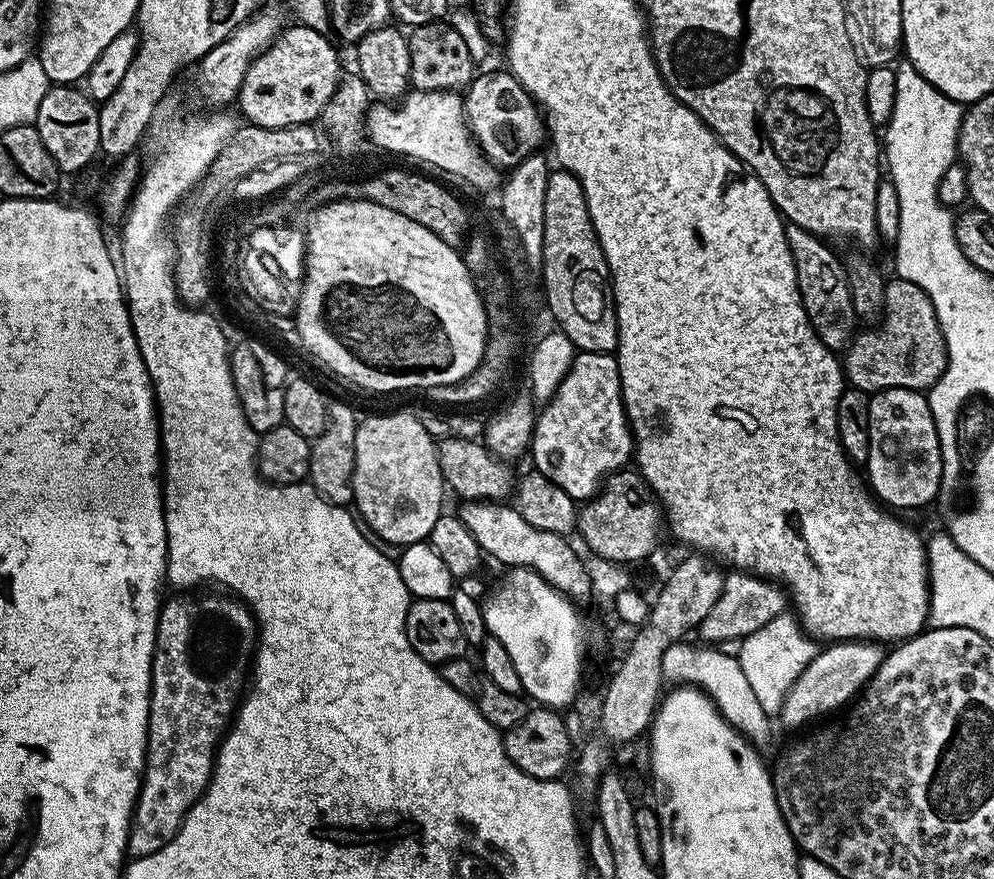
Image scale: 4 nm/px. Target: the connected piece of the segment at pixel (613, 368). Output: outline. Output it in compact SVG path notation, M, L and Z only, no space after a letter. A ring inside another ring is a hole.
M577 351L573 358L572 365L568 373L562 378L561 384L558 385L556 393L553 394L551 400L543 405L542 411L536 417L536 426L532 430L532 442L530 445L530 456L532 452L532 460L535 471L541 472L546 478L550 478L550 482L554 482L558 486L562 486L562 490L566 490L566 494L570 494L573 500L584 502L584 492L588 492L588 484L601 484L609 474L623 469L624 464L629 463L630 457L634 452L634 441L632 439L632 429L628 423L628 416L624 412L624 400L620 396L620 371L616 365L615 355L607 352L582 352ZM576 480L588 480L588 484L584 484L584 488L576 488Z

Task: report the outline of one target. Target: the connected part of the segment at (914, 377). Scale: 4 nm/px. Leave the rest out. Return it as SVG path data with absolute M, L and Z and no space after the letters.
M892 278L885 283L884 315L878 326L869 328L872 328L869 332L857 331L842 356L842 371L851 387L875 394L891 388L924 392L936 385L948 365L948 351L938 322L938 314L934 310L934 302L930 302L927 294L918 286L914 286L914 282Z

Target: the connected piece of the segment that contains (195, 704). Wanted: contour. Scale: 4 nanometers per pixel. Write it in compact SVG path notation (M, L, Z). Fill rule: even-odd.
M176 594L173 600L165 599L160 609L160 619L156 621L156 649L152 655L152 697L150 698L150 706L148 707L148 758L144 762L144 779L140 786L140 792L136 796L136 807L132 814L132 827L128 830L128 851L129 857L135 858L138 856L149 856L158 850L162 850L162 846L166 846L166 842L170 842L178 834L178 830L182 826L182 822L186 818L186 814L198 802L200 795L208 789L208 784L212 780L212 765L216 762L216 750L220 747L221 740L224 739L224 733L228 731L233 719L234 713L242 699L242 693L246 688L246 677L250 672L250 661L254 656L254 649L258 643L258 629L256 627L256 617L248 610L247 604L241 602L239 599L233 598L228 594L220 594L224 596L208 596L205 600L196 601L192 594Z

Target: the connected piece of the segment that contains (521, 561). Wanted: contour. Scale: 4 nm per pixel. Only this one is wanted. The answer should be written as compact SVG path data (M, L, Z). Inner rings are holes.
M465 500L459 506L461 508L458 510L458 517L465 524L466 530L474 536L485 557L493 556L498 563L508 564L504 566L512 568L531 568L547 584L554 586L573 601L580 602L583 596L593 595L584 560L574 554L565 537L530 526L530 522L522 518L515 506L478 500Z

